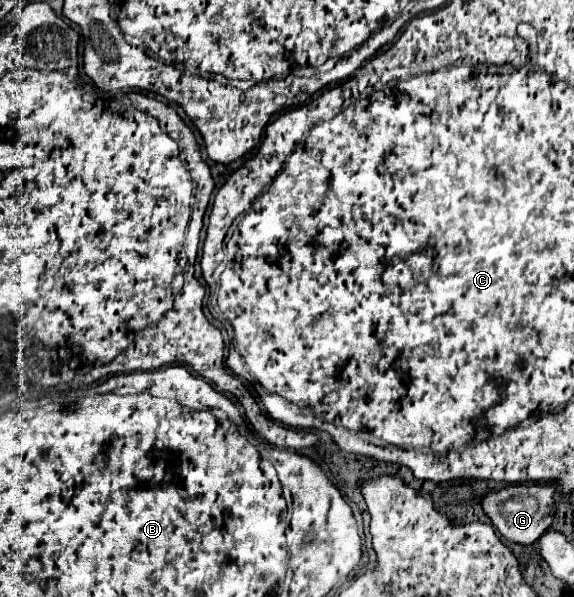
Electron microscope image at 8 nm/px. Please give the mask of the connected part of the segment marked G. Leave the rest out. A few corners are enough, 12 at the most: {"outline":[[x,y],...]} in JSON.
{"outline":[[510,485],[482,507],[502,537],[532,545],[554,521],[554,485]]}

